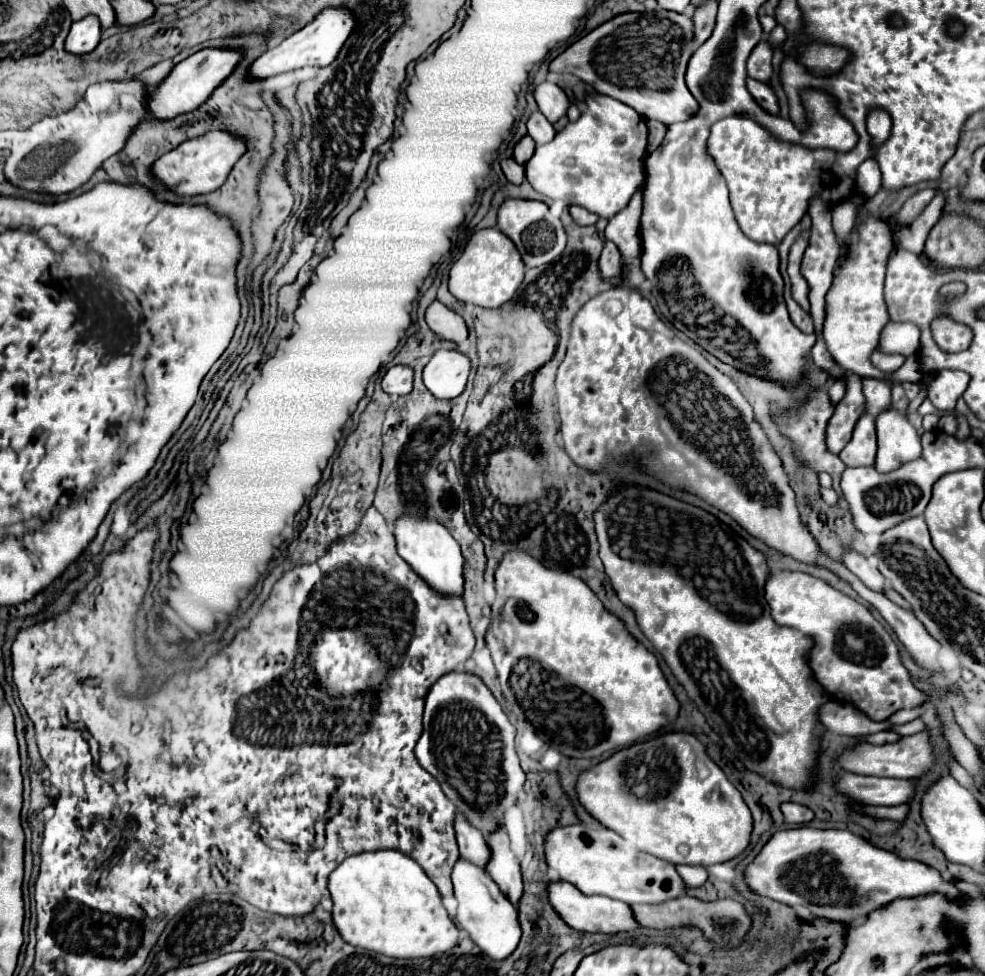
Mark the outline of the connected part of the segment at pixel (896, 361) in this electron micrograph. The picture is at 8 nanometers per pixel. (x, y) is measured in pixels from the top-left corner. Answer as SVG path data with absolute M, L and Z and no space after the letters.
M875 348L873 354L871 354L871 362L883 372L893 372L905 362L905 356L901 356L901 354L885 354L879 348Z

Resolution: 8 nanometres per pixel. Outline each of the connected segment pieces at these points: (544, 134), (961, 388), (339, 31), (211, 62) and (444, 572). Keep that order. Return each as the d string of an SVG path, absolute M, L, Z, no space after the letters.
M533 112L529 116L529 120L527 120L527 132L535 140L535 144L545 144L545 142L553 140L553 136L557 134L557 130L553 128L553 124L541 112Z
M941 370L937 372L935 380L929 384L929 400L939 410L955 412L957 398L965 392L969 384L969 376L961 370Z
M345 8L323 10L309 26L291 34L279 46L269 48L265 54L261 54L249 66L247 80L265 80L265 78L271 78L271 76L277 76L283 72L291 72L291 70L299 70L305 66L327 66L327 64L331 64L335 60L335 56L339 54L341 46L345 44L345 40L349 38L353 26L355 26L355 18L351 16L349 10L345 10Z
M207 48L207 50L195 52L193 56L175 64L173 70L167 74L167 78L153 92L149 90L147 114L151 118L177 118L179 114L199 108L209 98L209 94L223 82L223 78L227 78L233 72L239 60L241 60L241 52L237 50Z
M399 516L393 528L397 540L399 556L437 592L441 594L463 594L463 556L461 548L449 530L429 518L415 518L415 516Z

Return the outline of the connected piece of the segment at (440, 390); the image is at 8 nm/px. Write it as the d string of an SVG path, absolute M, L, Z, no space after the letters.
M437 350L423 368L423 382L435 398L451 400L465 390L469 370L471 362L465 354L455 350Z

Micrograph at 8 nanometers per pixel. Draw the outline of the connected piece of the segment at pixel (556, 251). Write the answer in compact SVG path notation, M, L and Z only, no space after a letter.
M507 198L497 212L497 228L513 240L517 246L525 268L535 268L541 264L551 262L557 258L567 246L567 234L559 218L551 216L547 204L539 200L521 200L521 198Z

